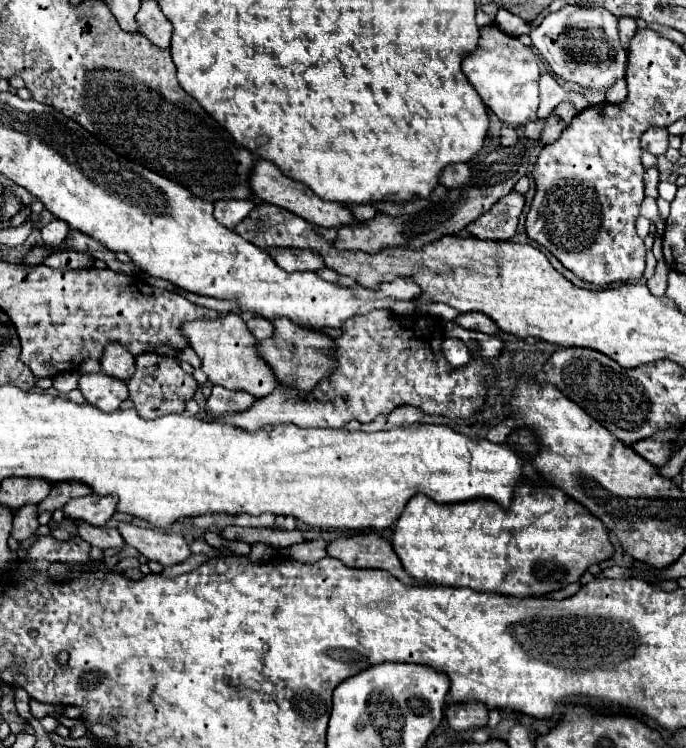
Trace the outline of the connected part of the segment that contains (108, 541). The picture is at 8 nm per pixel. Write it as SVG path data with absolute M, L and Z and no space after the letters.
M79 522L79 536L89 542L91 546L97 546L101 550L109 548L123 548L123 536L117 528L97 528L97 526L85 526Z

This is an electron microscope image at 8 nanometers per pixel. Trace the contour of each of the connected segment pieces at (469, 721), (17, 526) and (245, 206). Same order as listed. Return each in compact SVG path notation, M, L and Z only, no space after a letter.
M475 702L473 706L447 706L447 712L445 712L447 722L455 732L483 728L487 724L487 714L489 710L485 710L485 706L477 706Z
M25 506L15 514L11 536L17 542L23 542L23 540L33 538L37 528L39 528L39 522L37 522L37 514L33 514L33 506Z
M219 200L215 202L215 218L225 228L235 228L255 208L251 200Z

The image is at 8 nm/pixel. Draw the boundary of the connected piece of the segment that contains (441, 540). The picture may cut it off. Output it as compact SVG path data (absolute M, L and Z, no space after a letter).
M529 482L519 484L509 510L501 510L501 506L493 504L491 500L437 504L425 494L413 496L391 534L391 546L405 572L419 584L471 588L475 592L531 598L547 596L571 582L577 582L591 564L607 560L613 554L611 538L599 518L595 518L559 488L543 488L543 484L533 484L539 488L529 486Z

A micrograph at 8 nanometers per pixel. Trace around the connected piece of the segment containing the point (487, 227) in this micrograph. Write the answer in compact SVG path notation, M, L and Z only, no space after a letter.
M509 192L493 208L467 226L467 230L481 240L509 240L517 232L517 220L525 206L525 198L517 192Z

